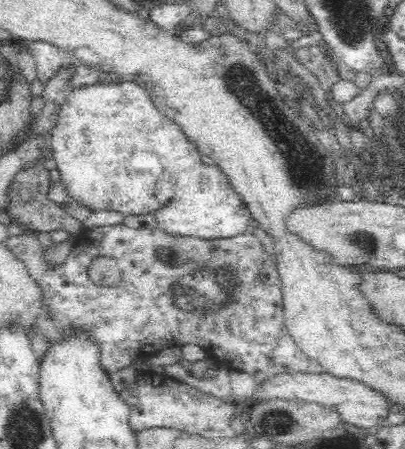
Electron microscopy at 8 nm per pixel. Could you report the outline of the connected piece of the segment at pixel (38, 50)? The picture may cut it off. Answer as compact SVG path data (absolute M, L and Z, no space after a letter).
M42 41L28 43L26 50L34 58L37 65L37 79L45 87L56 75L63 72L64 60L58 48Z

